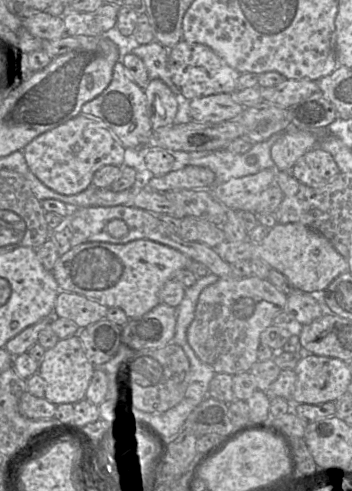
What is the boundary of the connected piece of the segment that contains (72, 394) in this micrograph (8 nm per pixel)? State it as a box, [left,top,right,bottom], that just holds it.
[37,335,95,405]

